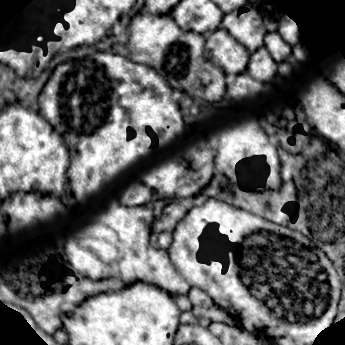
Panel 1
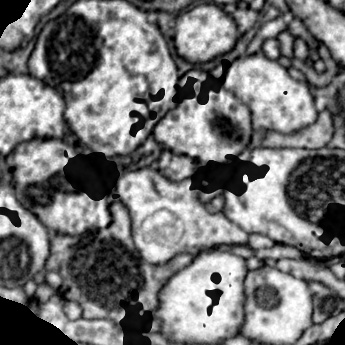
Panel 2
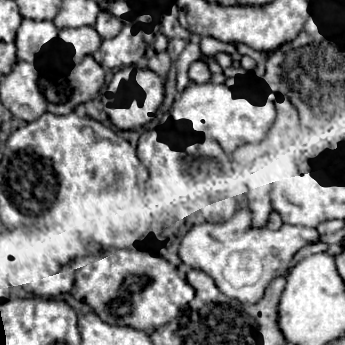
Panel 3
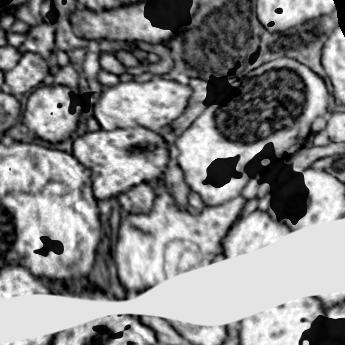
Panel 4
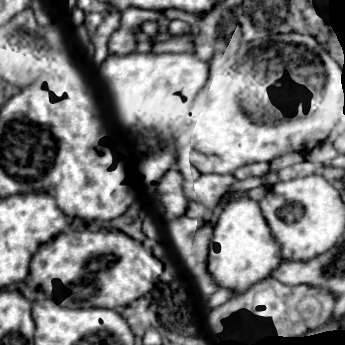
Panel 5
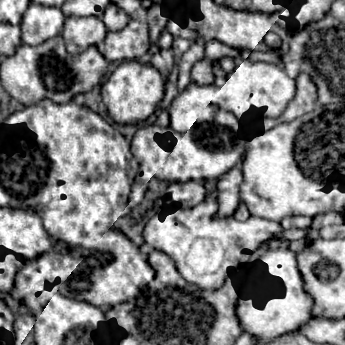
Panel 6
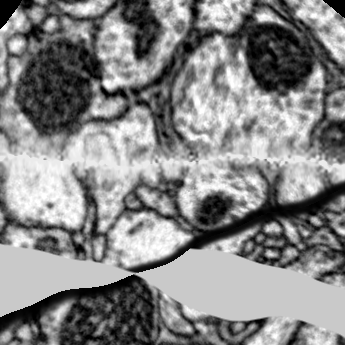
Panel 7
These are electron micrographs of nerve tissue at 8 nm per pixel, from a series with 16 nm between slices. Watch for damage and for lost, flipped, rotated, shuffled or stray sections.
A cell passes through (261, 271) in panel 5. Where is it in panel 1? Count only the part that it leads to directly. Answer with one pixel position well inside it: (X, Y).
(123, 341)

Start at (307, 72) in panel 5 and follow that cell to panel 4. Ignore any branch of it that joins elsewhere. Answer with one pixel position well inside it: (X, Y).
(260, 117)

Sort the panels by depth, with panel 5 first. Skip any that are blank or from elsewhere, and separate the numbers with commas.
5, 6, 3, 7, 2, 4, 1

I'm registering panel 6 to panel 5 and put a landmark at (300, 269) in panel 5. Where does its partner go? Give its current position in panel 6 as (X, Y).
(328, 328)

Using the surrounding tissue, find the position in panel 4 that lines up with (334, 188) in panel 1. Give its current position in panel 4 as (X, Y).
(209, 45)

